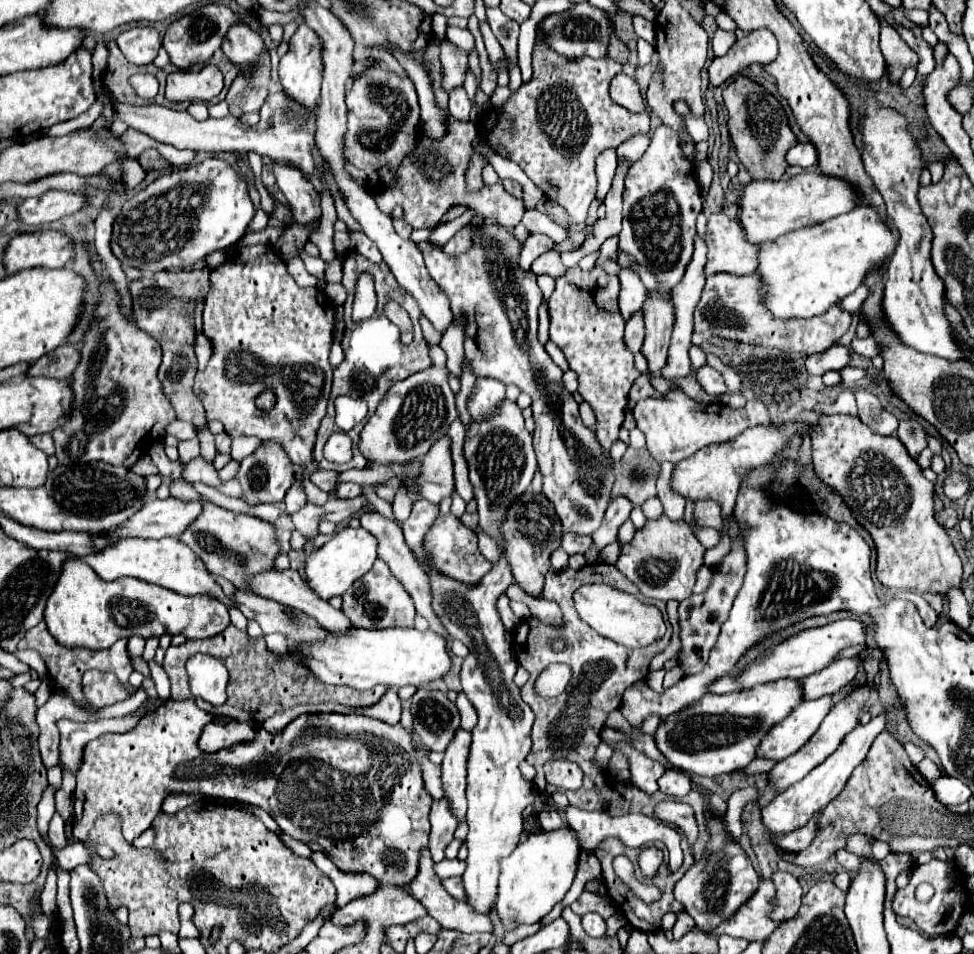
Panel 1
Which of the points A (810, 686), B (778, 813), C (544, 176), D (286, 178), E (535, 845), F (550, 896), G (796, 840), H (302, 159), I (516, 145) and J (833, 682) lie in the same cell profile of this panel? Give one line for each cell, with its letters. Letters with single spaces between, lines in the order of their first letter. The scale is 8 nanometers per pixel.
A J
B
C I
D
E F
G
H

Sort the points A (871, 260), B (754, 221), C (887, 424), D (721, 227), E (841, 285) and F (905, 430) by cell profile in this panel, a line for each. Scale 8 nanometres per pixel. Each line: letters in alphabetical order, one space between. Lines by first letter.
A E
B
C
D
F

